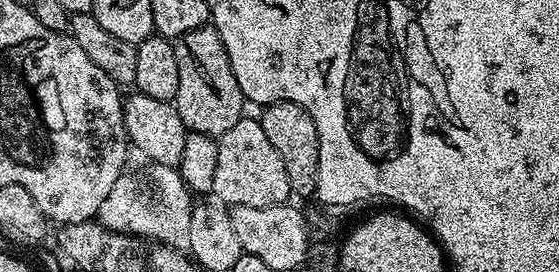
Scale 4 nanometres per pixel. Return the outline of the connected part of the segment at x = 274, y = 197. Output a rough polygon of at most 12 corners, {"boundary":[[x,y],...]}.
{"boundary":[[261,120],[217,137],[213,195],[226,206],[291,199]]}

